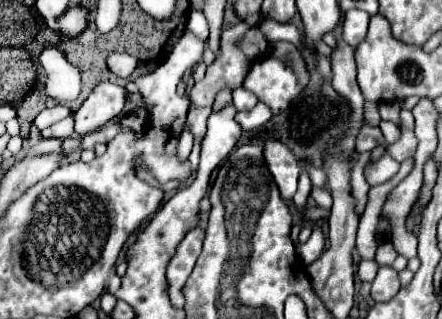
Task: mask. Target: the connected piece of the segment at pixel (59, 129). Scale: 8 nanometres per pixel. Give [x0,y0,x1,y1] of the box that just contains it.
[41,114,75,138]

